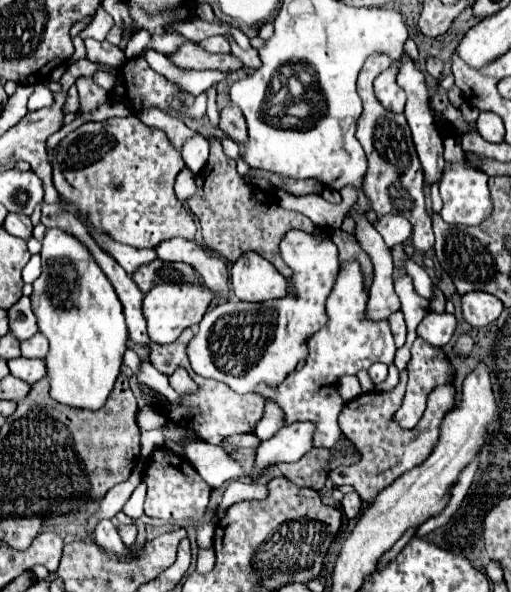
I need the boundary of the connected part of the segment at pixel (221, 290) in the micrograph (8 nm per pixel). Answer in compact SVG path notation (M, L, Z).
M174 238L158 244L156 254L160 260L166 260L166 262L186 262L194 266L194 270L200 274L208 290L214 290L214 294L220 298L228 296L230 276L228 276L226 262L218 258L218 254L212 254L202 244L196 244L194 240Z

